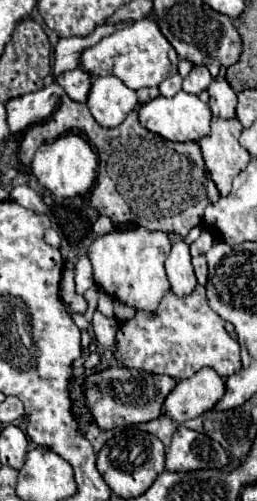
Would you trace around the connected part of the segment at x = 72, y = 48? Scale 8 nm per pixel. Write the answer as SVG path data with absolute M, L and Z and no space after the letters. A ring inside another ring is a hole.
M117 23L117 25L103 25L103 27L97 27L91 35L85 35L85 37L67 37L67 39L59 39L59 45L57 45L57 51L55 51L55 67L53 67L53 77L57 77L61 71L65 69L75 69L77 67L77 57L79 53L87 47L87 45L95 45L95 41L99 41L101 37L105 37L107 33L113 33L115 29L123 27L123 25L131 25L129 23Z

